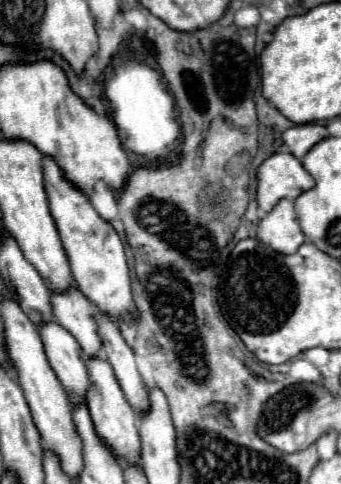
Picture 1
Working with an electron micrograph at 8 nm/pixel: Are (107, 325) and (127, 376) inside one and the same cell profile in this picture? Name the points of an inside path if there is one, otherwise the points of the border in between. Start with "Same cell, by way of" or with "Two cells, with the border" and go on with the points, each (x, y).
Same cell, by way of (127, 360)

